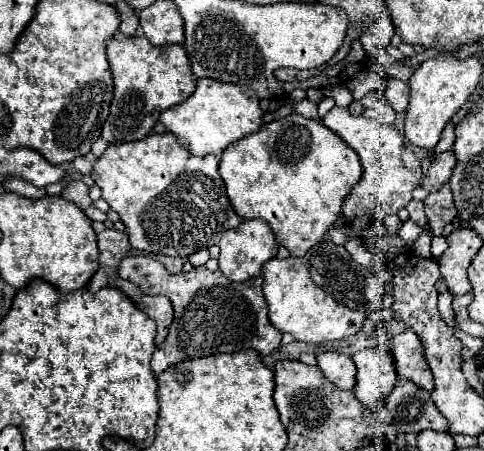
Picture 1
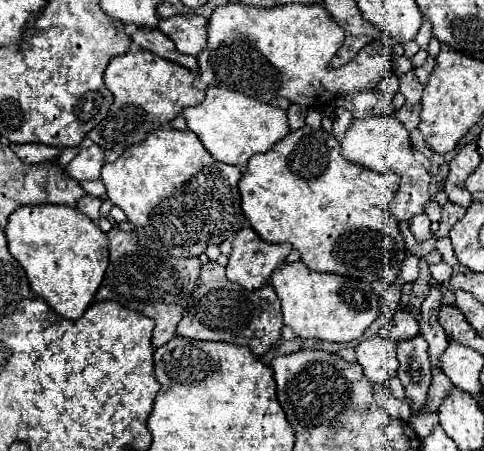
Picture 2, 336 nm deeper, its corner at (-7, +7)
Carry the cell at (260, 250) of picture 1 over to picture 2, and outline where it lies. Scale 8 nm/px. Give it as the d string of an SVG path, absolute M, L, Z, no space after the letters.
M246 227L234 237L226 277L248 291L256 291L270 281L270 275L286 261L290 251L292 245L266 243L252 227Z

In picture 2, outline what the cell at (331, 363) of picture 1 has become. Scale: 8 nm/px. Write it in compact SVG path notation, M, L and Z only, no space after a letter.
M382 335L362 341L356 347L358 363L364 367L364 375L372 383L388 383L398 369L396 359L396 343L388 341Z

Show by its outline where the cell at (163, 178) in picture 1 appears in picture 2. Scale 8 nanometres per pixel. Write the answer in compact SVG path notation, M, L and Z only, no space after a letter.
M176 129L152 131L146 141L132 145L118 161L108 163L102 169L102 181L106 185L108 199L118 205L126 213L128 221L136 227L140 245L176 257L198 257L208 245L220 245L226 239L232 241L234 235L246 227L246 217L240 209L240 177L240 167L214 161L192 131Z

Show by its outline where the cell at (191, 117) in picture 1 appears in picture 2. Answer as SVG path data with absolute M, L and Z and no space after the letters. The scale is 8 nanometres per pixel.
M208 87L204 101L184 109L182 115L186 119L188 129L198 135L206 151L216 161L238 165L238 167L246 167L252 155L266 153L290 133L290 125L284 109L272 107L268 103L260 103L238 91L226 91L220 87Z

